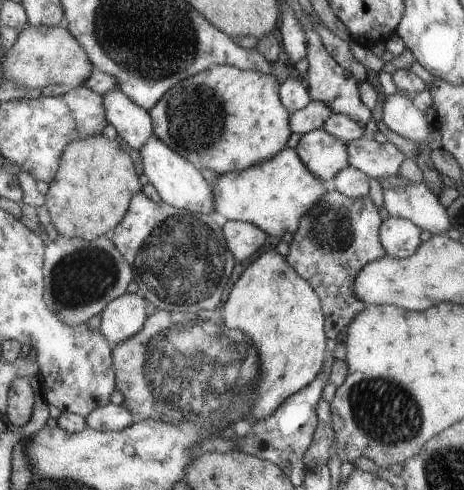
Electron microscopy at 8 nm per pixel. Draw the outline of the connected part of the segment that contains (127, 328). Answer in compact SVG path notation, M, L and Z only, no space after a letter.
M125 292L112 299L100 311L99 331L111 346L135 335L147 319L149 303L137 293Z

